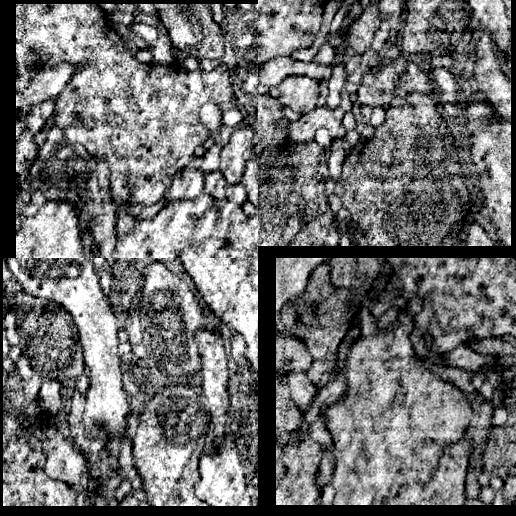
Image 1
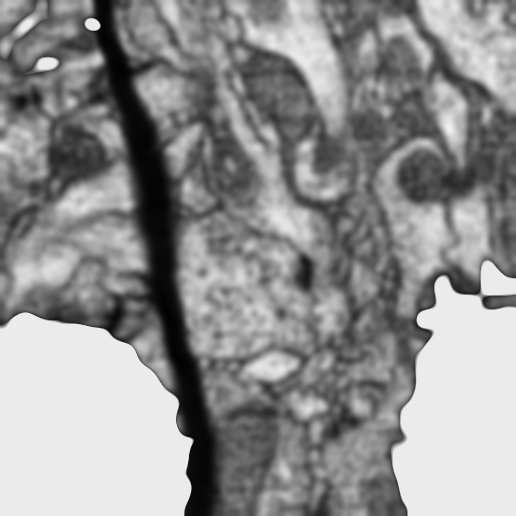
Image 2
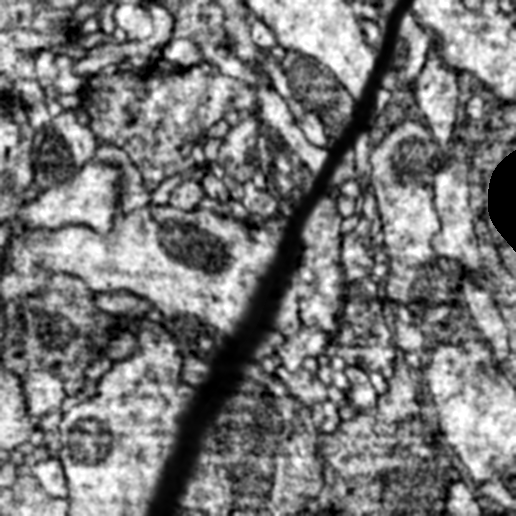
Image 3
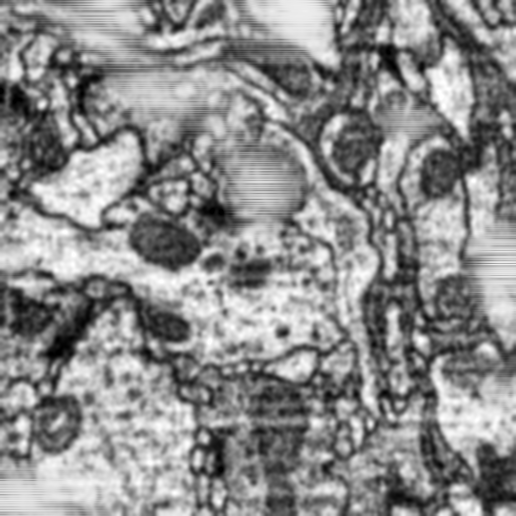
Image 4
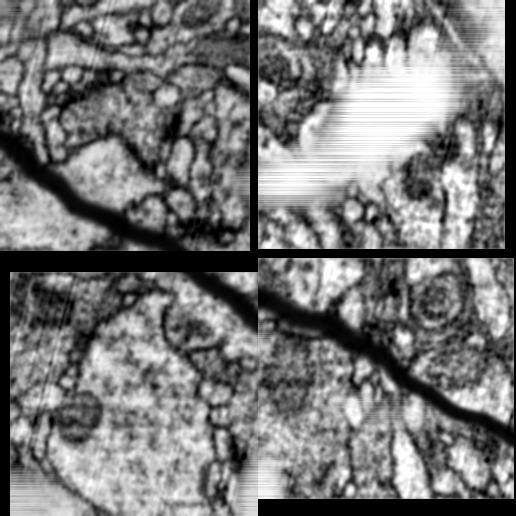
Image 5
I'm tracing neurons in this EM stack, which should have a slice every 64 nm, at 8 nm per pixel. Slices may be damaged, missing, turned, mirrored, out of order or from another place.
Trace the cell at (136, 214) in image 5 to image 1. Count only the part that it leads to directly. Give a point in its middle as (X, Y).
(188, 184)

